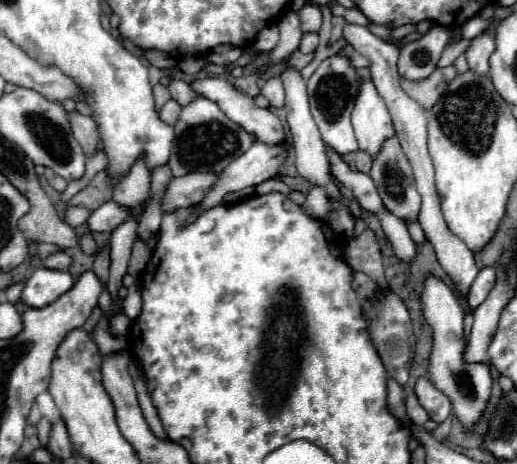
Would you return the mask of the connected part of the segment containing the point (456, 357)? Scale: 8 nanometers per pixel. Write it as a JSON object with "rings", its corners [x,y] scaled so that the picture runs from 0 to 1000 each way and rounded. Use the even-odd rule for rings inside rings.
{"rings":[[[830,597],[818,614],[814,636],[818,679],[838,709],[838,761],[830,782],[830,817],[845,838],[853,838],[876,869],[880,894],[899,920],[911,920],[934,890],[950,851],[950,804],[942,782],[899,782],[899,731],[896,731],[896,653],[892,640],[868,623],[857,606]]]}

